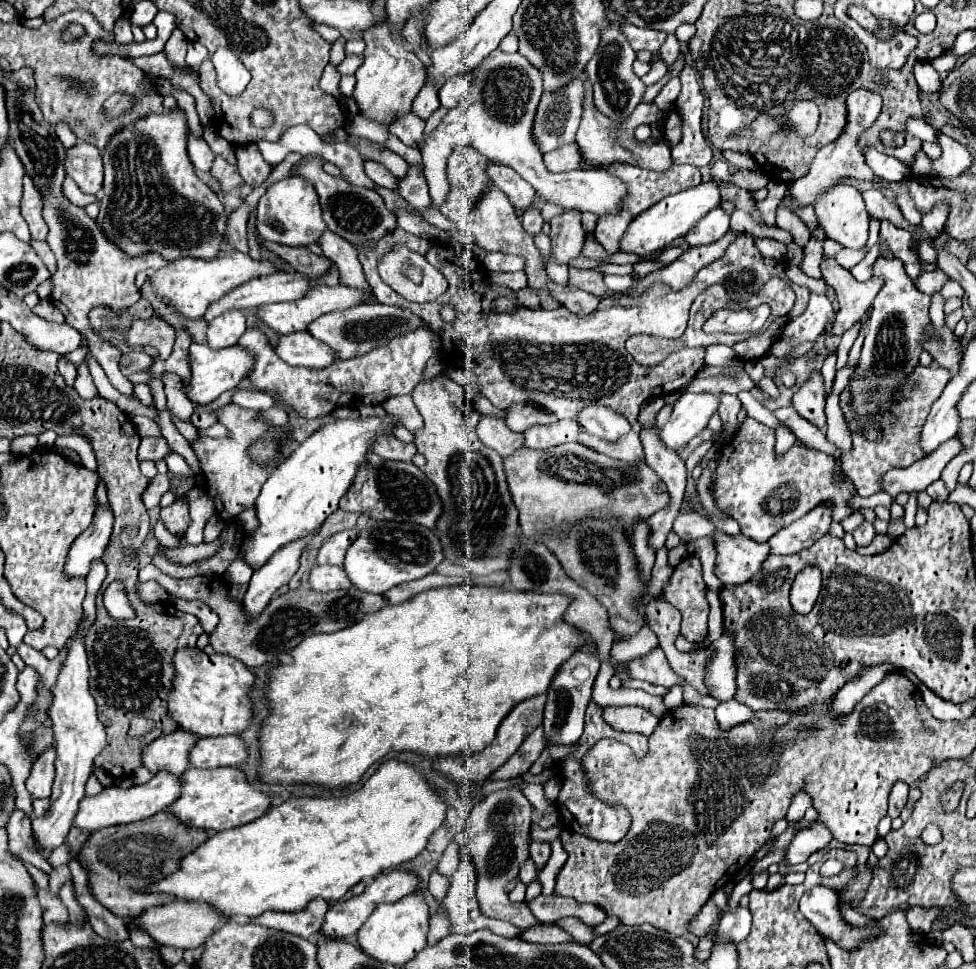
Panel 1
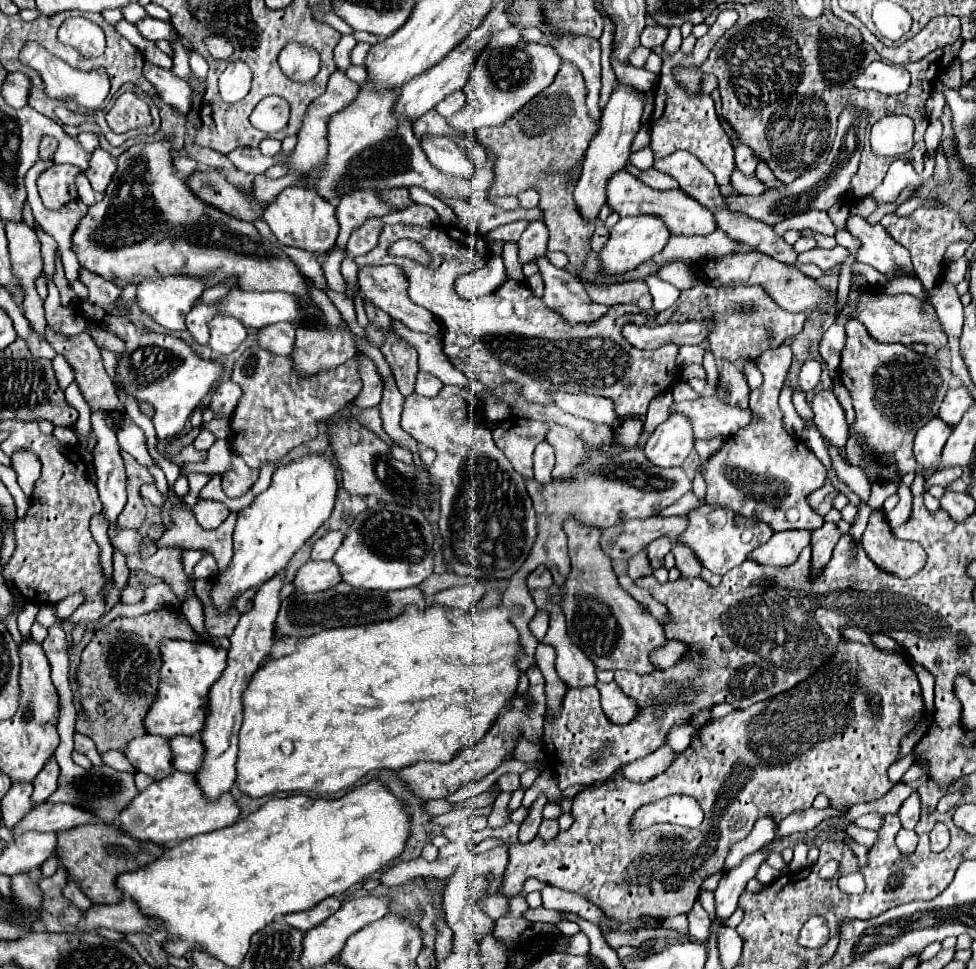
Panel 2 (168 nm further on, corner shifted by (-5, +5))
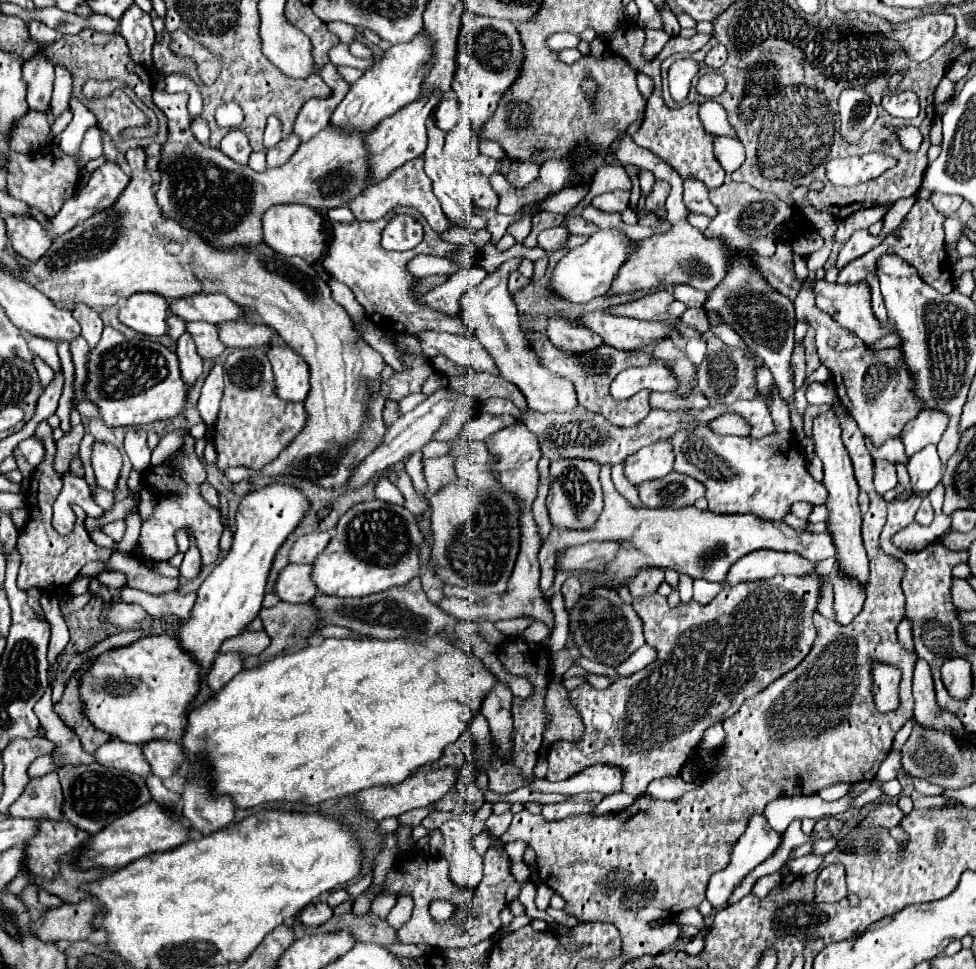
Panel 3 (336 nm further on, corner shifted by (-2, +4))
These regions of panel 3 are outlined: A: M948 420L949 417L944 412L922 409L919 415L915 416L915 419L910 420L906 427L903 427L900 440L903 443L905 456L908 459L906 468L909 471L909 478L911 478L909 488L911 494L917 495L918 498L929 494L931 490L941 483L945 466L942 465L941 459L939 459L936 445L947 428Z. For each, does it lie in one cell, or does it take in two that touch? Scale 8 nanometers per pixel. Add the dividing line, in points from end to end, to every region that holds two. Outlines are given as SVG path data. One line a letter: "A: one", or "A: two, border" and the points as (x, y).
A: two, border (935, 445), (933, 443), (928, 444), (908, 459)

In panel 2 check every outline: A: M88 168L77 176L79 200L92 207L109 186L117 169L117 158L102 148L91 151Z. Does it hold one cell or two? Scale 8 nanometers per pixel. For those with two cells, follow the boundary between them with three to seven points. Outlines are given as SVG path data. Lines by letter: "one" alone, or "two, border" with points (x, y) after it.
A: two, border (82, 172), (90, 183), (91, 188), (100, 196)

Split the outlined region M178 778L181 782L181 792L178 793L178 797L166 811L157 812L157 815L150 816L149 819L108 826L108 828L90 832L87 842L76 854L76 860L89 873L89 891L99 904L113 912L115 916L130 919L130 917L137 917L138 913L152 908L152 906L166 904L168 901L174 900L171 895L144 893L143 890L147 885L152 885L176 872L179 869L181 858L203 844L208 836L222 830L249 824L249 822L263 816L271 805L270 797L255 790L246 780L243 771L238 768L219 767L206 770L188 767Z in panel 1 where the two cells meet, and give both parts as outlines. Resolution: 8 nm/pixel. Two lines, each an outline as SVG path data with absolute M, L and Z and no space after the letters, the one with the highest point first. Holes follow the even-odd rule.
M188 767L178 778L181 792L168 807L168 812L176 816L176 820L186 828L205 829L209 836L249 824L263 816L271 805L270 797L255 790L246 780L243 771L238 768L219 767L206 770Z
M166 810L149 819L90 832L76 860L89 873L88 887L95 900L115 916L130 919L152 906L174 900L171 895L144 893L143 890L176 872L181 858L203 844L208 836L205 829L186 828Z

